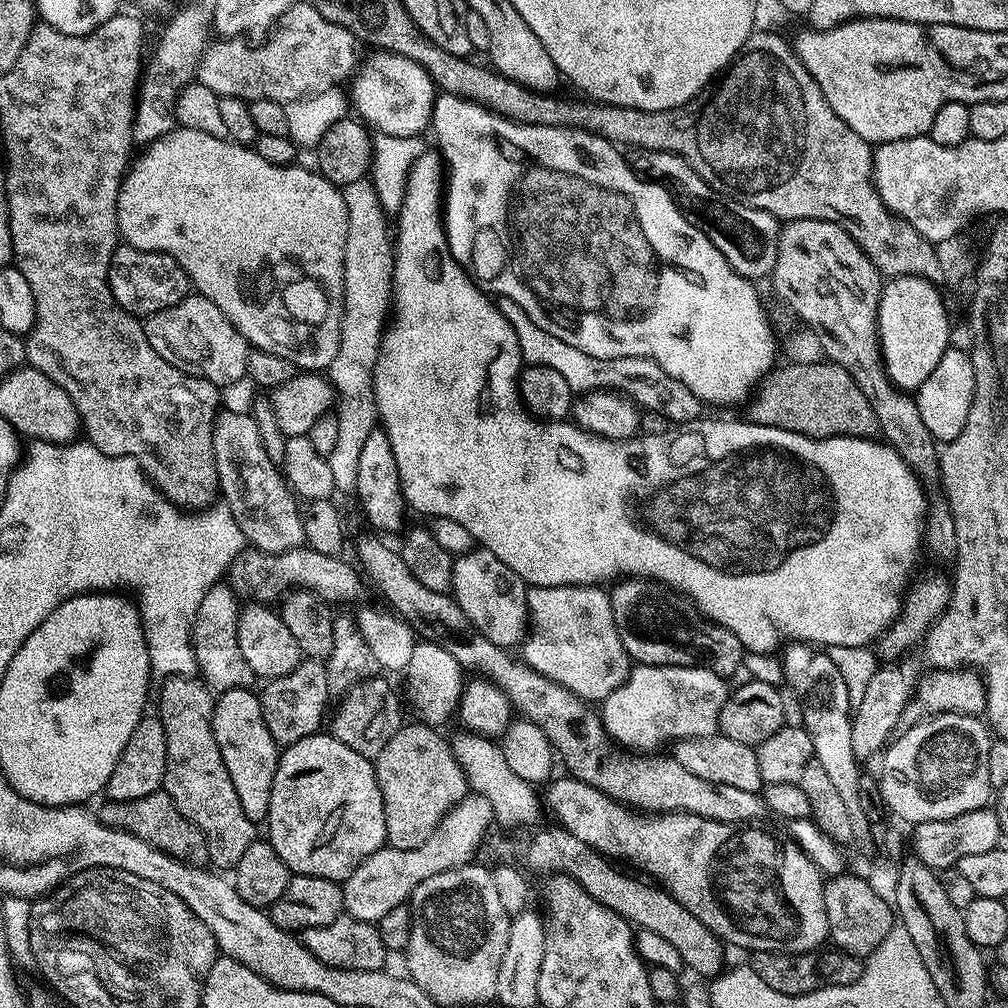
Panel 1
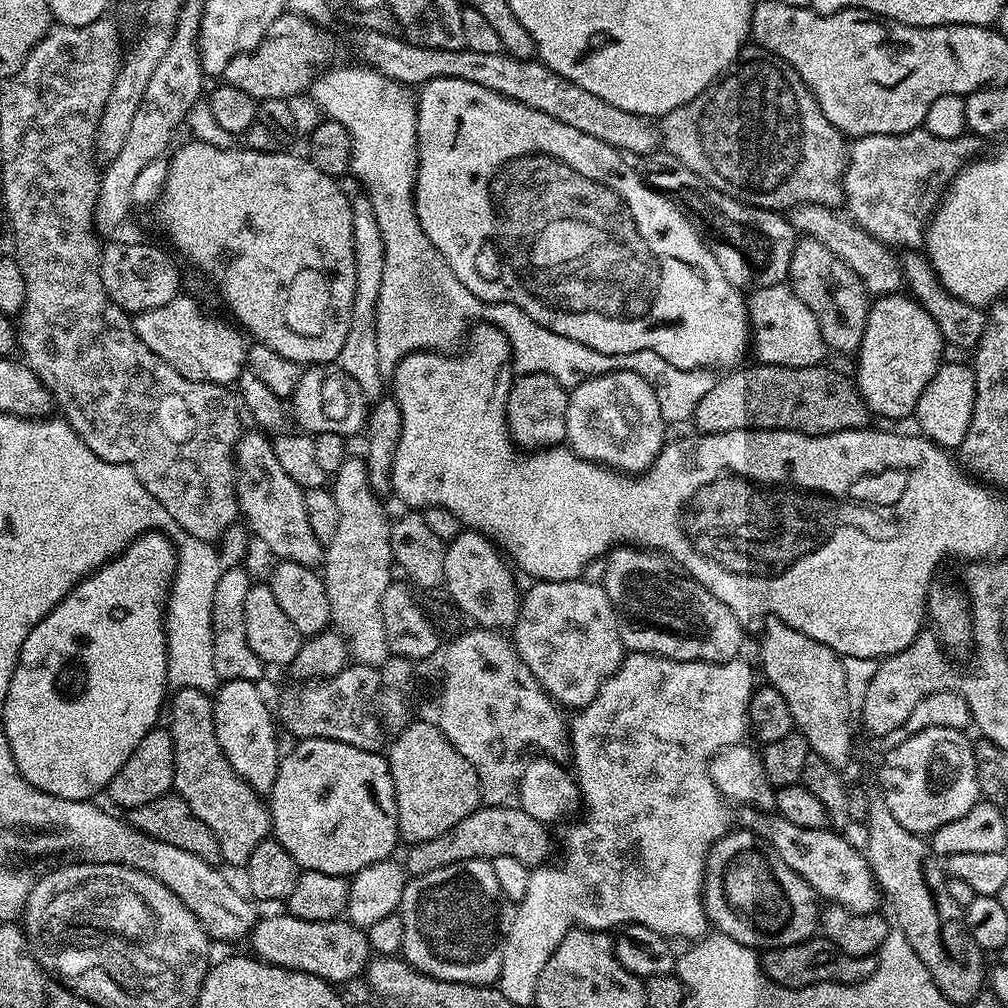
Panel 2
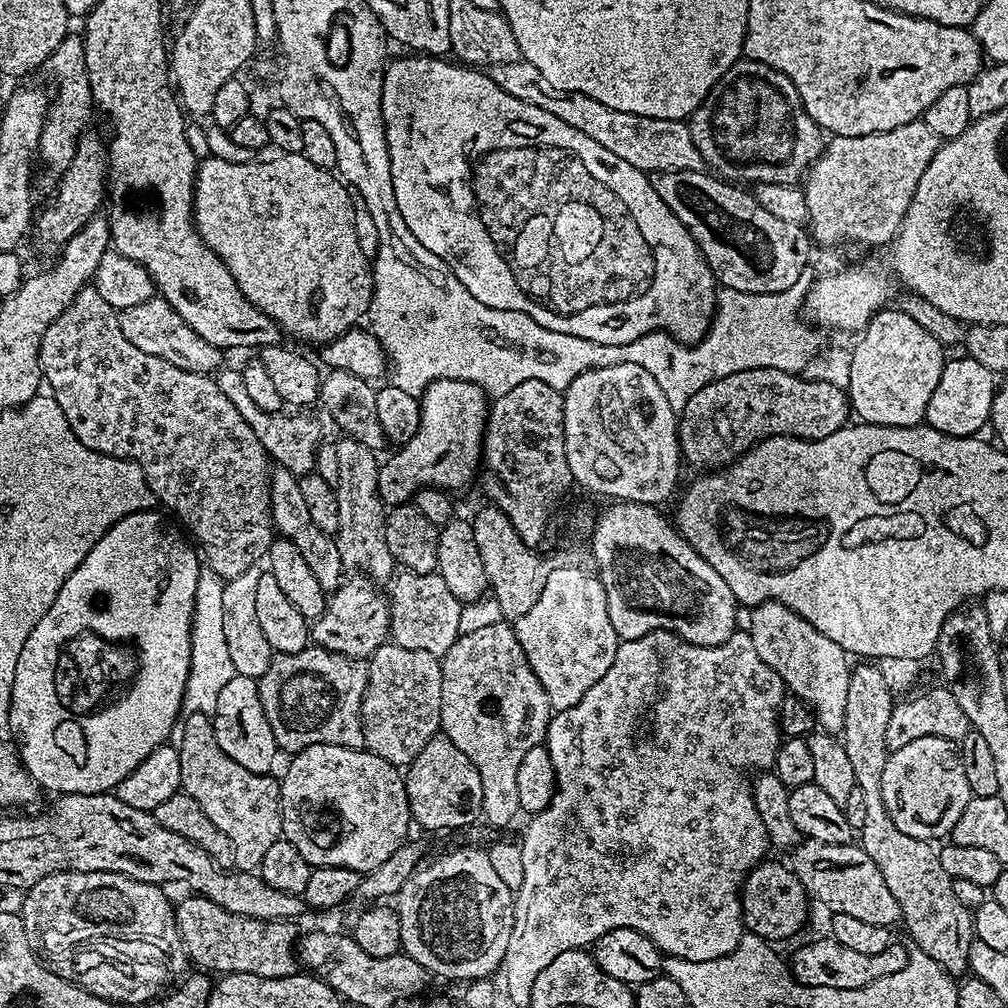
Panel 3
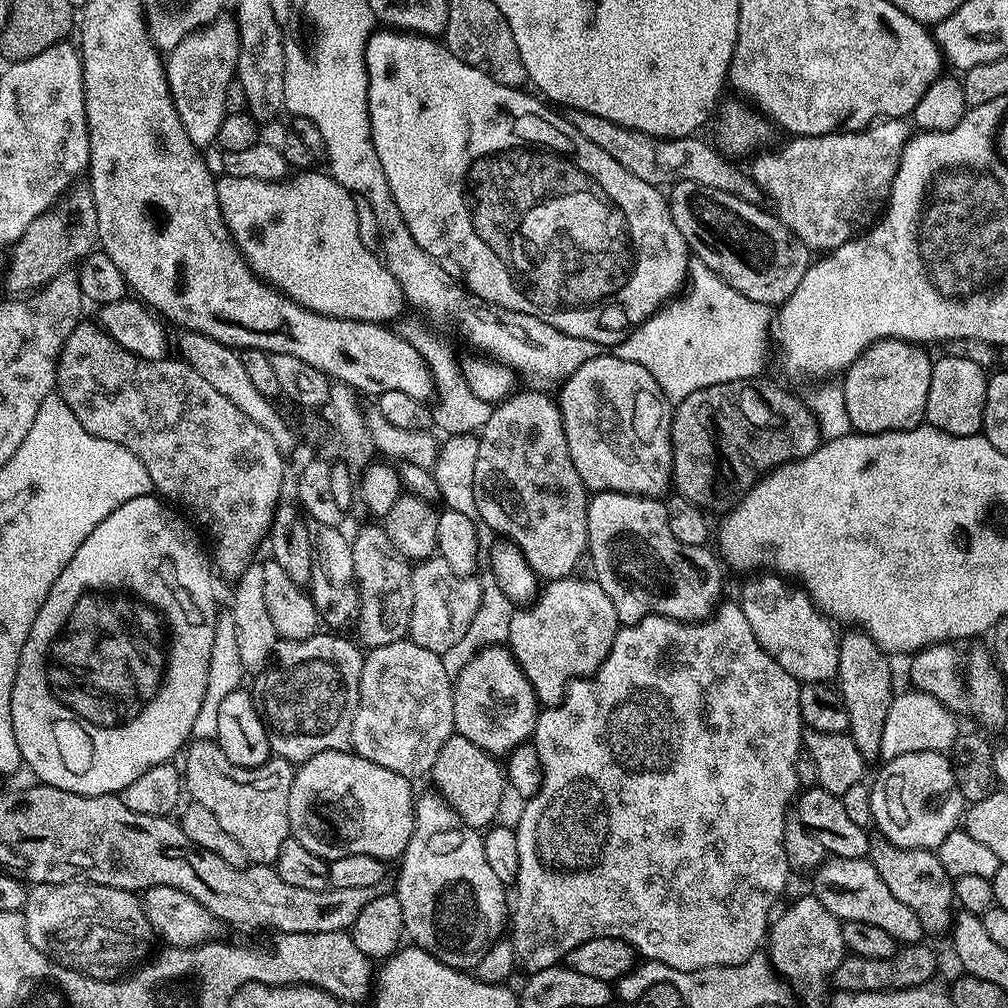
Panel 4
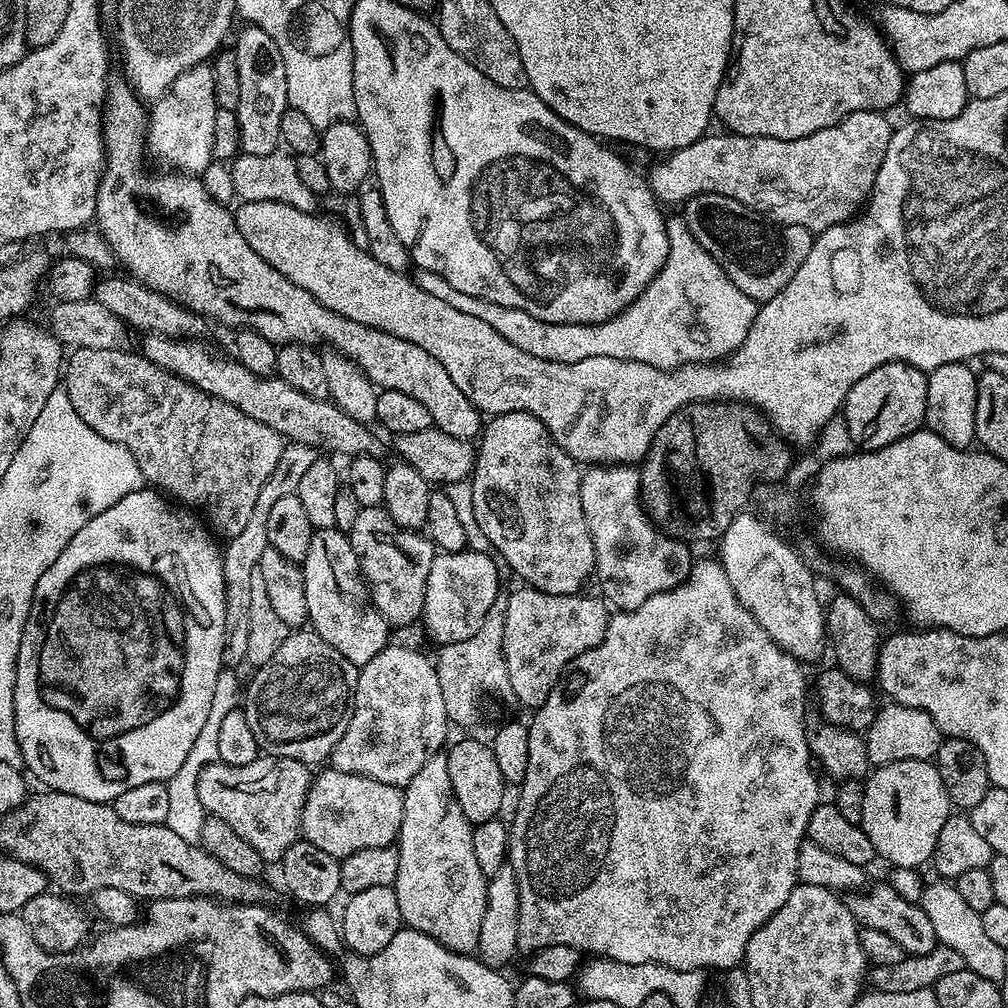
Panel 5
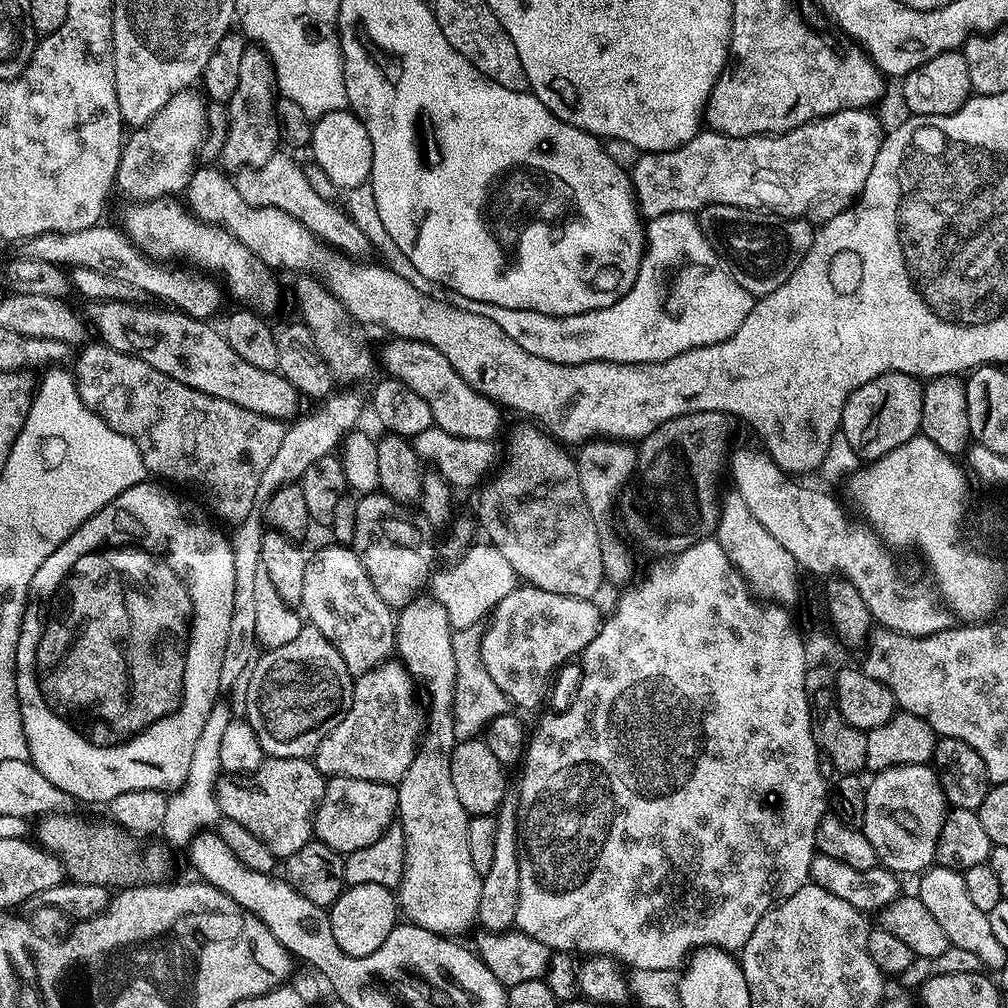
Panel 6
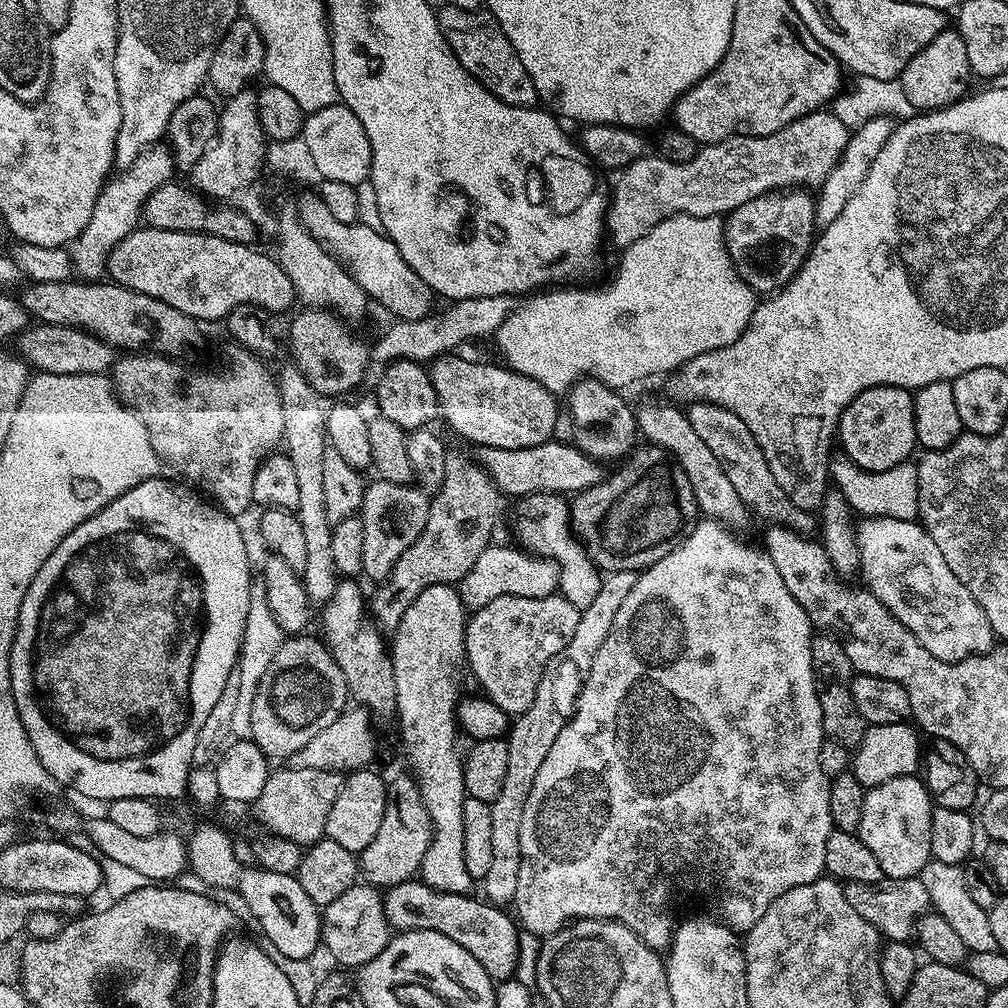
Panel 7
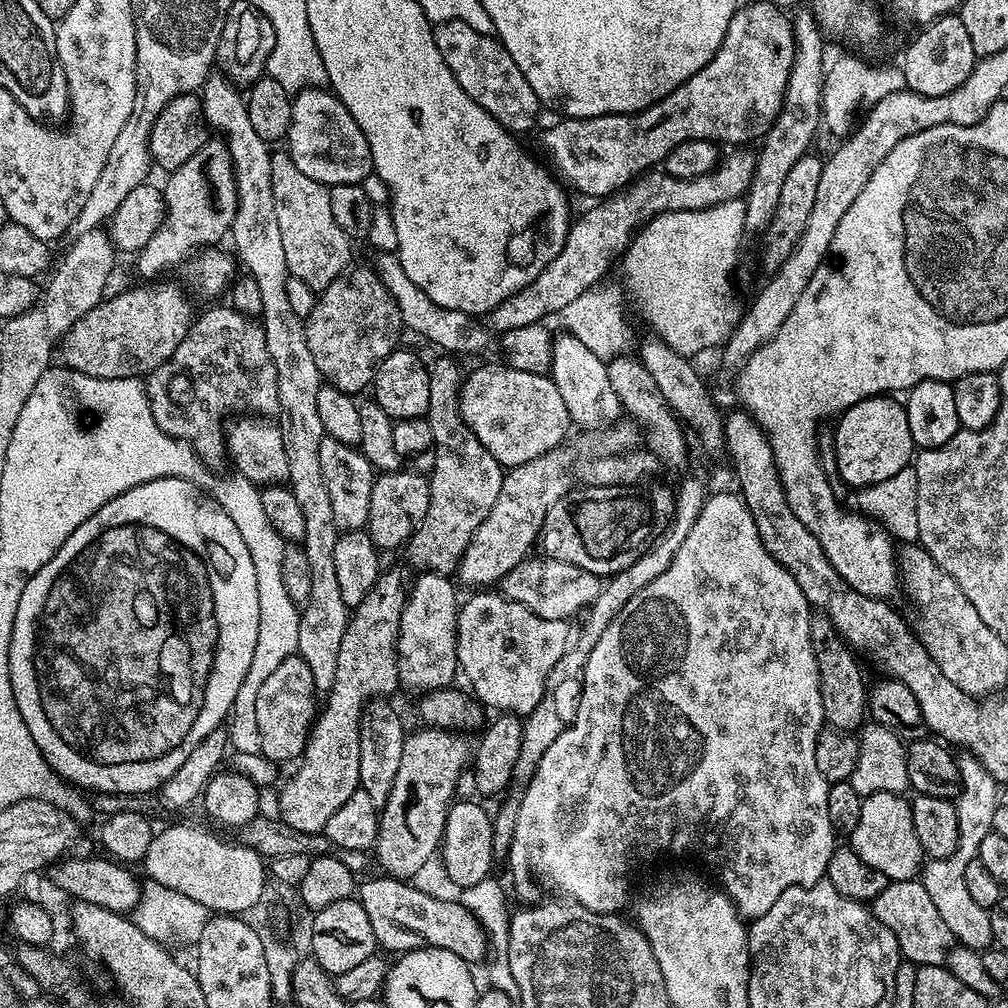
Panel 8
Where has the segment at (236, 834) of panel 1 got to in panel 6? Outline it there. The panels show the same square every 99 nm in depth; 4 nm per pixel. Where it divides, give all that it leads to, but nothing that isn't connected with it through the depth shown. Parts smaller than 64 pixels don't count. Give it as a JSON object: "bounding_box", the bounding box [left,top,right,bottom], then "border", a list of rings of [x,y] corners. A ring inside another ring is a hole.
{"bounding_box":[216,764,325,858],"border":[[[272,764],[272,768],[264,772],[264,776],[253,772],[243,782],[232,778],[219,779],[216,784],[216,798],[223,819],[246,826],[246,830],[266,841],[273,857],[287,858],[302,850],[302,846],[313,839],[317,804],[324,786],[325,781],[318,769],[308,772],[308,767],[292,768],[292,772],[288,772],[288,768],[284,768],[284,772],[276,772],[276,764]],[[272,776],[284,776],[284,784],[280,784],[280,780],[272,780]],[[244,782],[245,784],[240,784]],[[284,792],[288,792],[288,796],[284,796]]]}

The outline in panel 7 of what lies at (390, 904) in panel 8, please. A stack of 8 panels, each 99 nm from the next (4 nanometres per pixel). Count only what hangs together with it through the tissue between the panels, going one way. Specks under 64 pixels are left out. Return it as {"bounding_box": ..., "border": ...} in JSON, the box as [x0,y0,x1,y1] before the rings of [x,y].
{"bounding_box":[383,878,521,982],"border":[[[419,878],[400,883],[383,895],[386,921],[398,932],[424,928],[438,931],[468,950],[494,982],[513,979],[521,954],[517,923],[503,907],[459,892],[440,892]]]}

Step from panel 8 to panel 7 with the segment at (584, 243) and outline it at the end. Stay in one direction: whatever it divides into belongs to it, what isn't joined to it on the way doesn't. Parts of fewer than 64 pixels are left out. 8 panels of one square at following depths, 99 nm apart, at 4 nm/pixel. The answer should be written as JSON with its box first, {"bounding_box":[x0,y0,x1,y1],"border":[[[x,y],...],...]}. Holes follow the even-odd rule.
{"bounding_box":[365,110,850,388],"border":[[[817,110],[806,114],[802,118],[798,118],[794,123],[786,125],[782,130],[778,130],[774,134],[766,134],[765,136],[731,136],[717,144],[705,144],[697,151],[696,155],[691,156],[689,160],[681,160],[677,162],[675,159],[669,158],[667,155],[651,156],[645,154],[639,156],[637,160],[632,161],[627,168],[619,173],[620,176],[616,180],[616,189],[611,189],[610,203],[606,213],[606,236],[609,241],[613,240],[620,250],[629,248],[631,244],[638,238],[642,238],[654,226],[658,226],[658,222],[662,222],[667,216],[720,216],[733,212],[738,206],[742,206],[746,202],[750,202],[754,198],[764,196],[768,192],[779,192],[781,190],[796,190],[803,186],[808,190],[819,189],[824,179],[830,174],[832,167],[838,162],[838,158],[842,158],[842,154],[846,150],[850,137],[850,128],[843,124],[836,117],[832,110]],[[475,296],[465,300],[457,300],[447,305],[441,316],[431,314],[418,318],[417,321],[406,319],[393,321],[392,326],[370,348],[370,358],[365,385],[372,388],[381,378],[386,364],[397,360],[413,360],[420,365],[442,355],[451,353],[459,344],[482,336],[496,336],[502,322],[511,314],[514,300],[511,296]]]}

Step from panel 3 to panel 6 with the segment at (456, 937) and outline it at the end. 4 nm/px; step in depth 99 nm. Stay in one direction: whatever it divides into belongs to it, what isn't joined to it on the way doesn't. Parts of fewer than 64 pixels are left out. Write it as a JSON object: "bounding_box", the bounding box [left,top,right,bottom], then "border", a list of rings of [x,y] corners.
{"bounding_box":[395,594,482,938],"border":[[[431,594],[417,595],[405,608],[399,609],[396,616],[395,655],[411,677],[420,684],[424,683],[424,692],[428,695],[426,723],[423,725],[418,751],[396,788],[398,822],[403,825],[404,837],[407,839],[404,881],[398,889],[398,908],[416,926],[449,938],[455,937],[455,932],[462,932],[477,923],[478,900],[482,891],[481,876],[478,870],[474,870],[474,862],[470,862],[470,846],[466,842],[466,826],[470,817],[462,802],[458,802],[458,793],[454,791],[454,782],[450,778],[450,758],[457,746],[452,713],[455,692],[454,647],[451,641],[453,631],[445,607]]]}

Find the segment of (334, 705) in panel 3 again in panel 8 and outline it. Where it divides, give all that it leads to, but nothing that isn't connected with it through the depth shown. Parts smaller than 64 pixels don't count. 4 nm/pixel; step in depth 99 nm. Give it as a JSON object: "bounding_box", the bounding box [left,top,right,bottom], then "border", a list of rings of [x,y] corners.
{"bounding_box":[256,654,318,762],"border":[[[299,654],[288,656],[282,666],[278,666],[278,670],[271,672],[266,682],[262,682],[262,690],[258,690],[256,699],[256,717],[260,752],[267,760],[283,762],[305,755],[313,723],[318,716],[316,699],[318,693],[314,686],[314,674],[310,674],[310,666],[306,666]]]}

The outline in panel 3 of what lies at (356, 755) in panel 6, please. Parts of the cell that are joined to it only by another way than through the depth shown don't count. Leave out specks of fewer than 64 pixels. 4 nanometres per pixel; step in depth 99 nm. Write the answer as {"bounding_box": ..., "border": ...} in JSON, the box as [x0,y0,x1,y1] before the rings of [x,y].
{"bounding_box":[363,643,442,768],"border":[[[394,643],[379,647],[368,660],[367,692],[363,700],[363,732],[367,751],[378,754],[384,761],[404,768],[421,753],[430,738],[441,729],[442,682],[441,659],[426,650],[411,650]]]}

